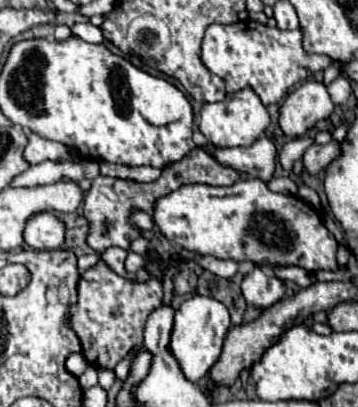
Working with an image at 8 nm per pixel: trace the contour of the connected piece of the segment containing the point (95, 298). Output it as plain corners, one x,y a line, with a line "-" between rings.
107,263
83,271
79,281
79,301
71,309
71,327
81,339
85,359
91,365
113,369
133,347
141,347
145,321
161,305
163,295
160,280
125,281
123,277
117,277
117,273
113,273

